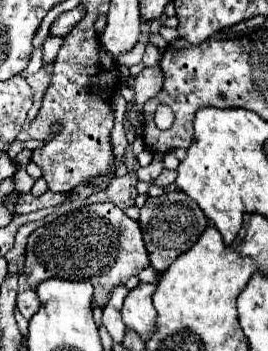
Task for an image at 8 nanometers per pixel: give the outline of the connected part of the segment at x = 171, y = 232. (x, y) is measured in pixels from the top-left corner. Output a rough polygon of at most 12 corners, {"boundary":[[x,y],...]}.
{"boundary":[[181,191],[147,199],[139,225],[163,273],[207,219]]}

